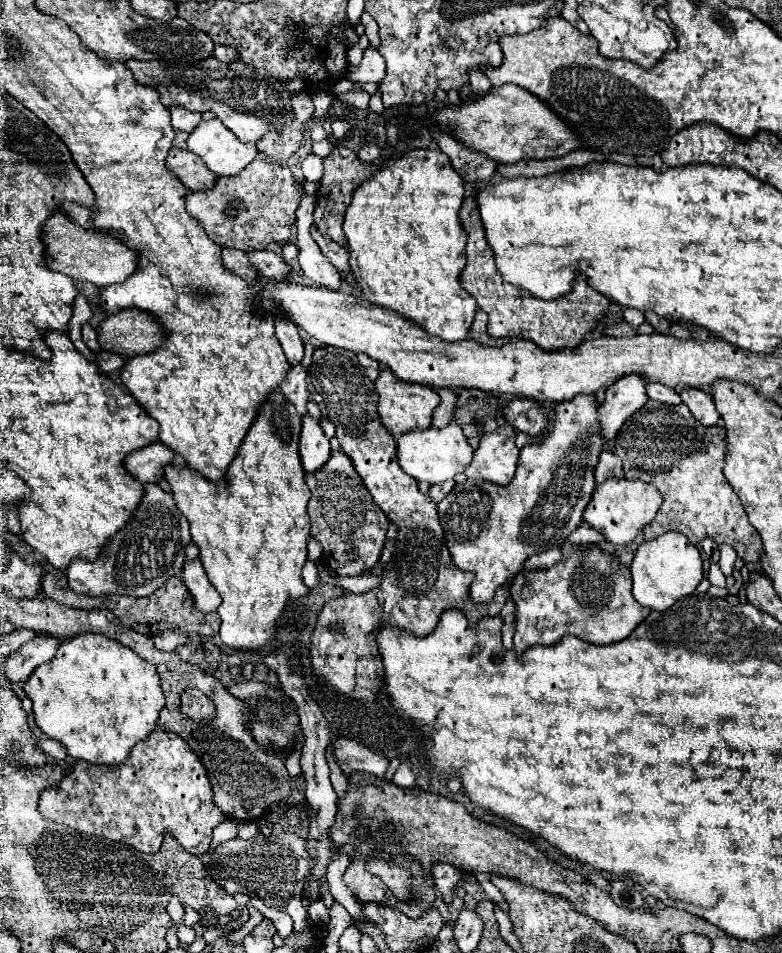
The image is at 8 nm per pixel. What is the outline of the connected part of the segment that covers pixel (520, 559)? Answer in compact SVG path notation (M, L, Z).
M578 394L570 402L556 404L552 408L552 428L540 442L530 442L520 450L516 474L510 484L498 486L488 480L466 480L456 484L454 490L438 502L440 524L446 532L454 564L476 574L470 586L470 598L474 602L490 602L494 598L494 590L508 578L514 578L530 556L562 546L564 540L582 524L582 512L596 488L594 468L600 452L604 450L604 438L598 434L598 408L600 402L592 394Z

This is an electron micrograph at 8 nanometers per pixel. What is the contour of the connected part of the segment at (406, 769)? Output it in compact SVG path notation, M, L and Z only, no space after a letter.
M400 764L400 768L396 770L392 782L396 786L414 786L414 774L412 774L410 766L408 764Z

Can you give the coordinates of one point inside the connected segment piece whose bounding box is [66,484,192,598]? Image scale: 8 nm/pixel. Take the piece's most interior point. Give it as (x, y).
(150, 548)

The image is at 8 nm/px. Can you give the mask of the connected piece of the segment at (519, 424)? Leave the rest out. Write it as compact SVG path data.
M514 398L504 408L502 416L516 432L524 432L528 436L538 436L538 432L544 432L548 428L548 420L544 416L544 410L534 400Z

